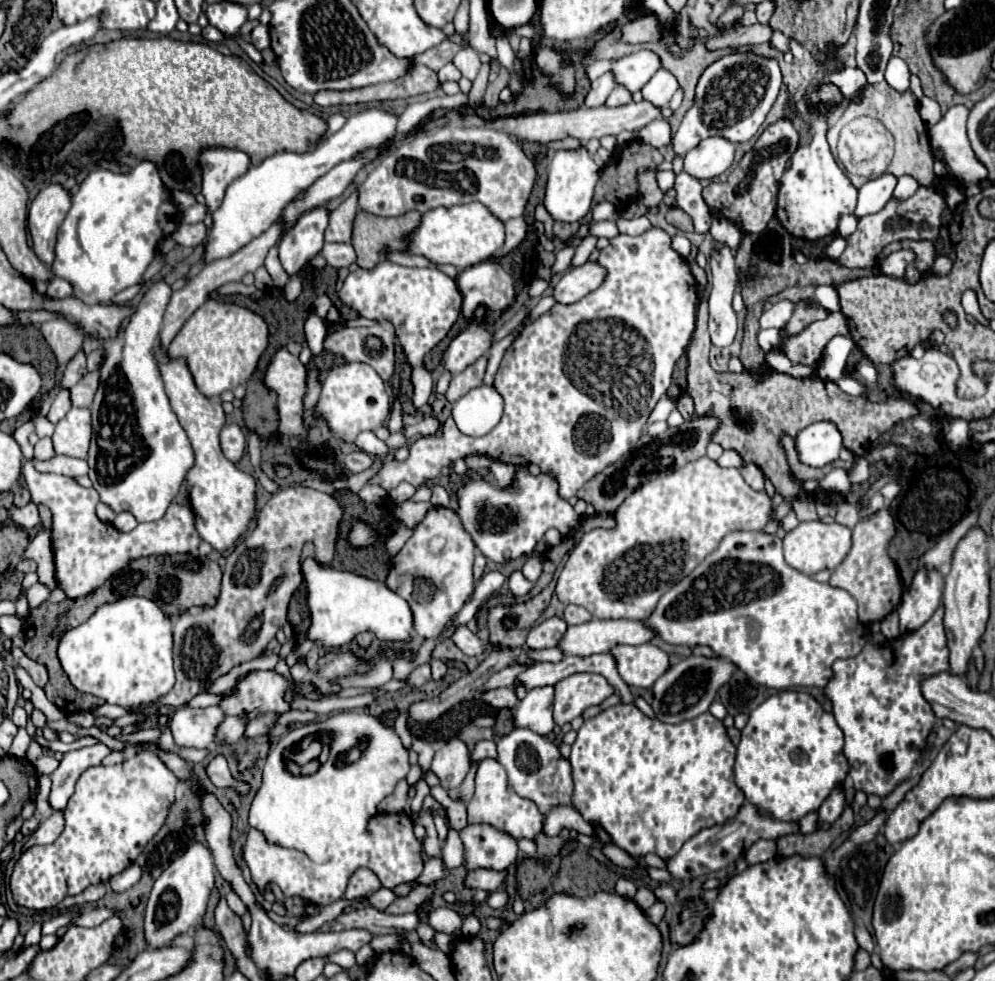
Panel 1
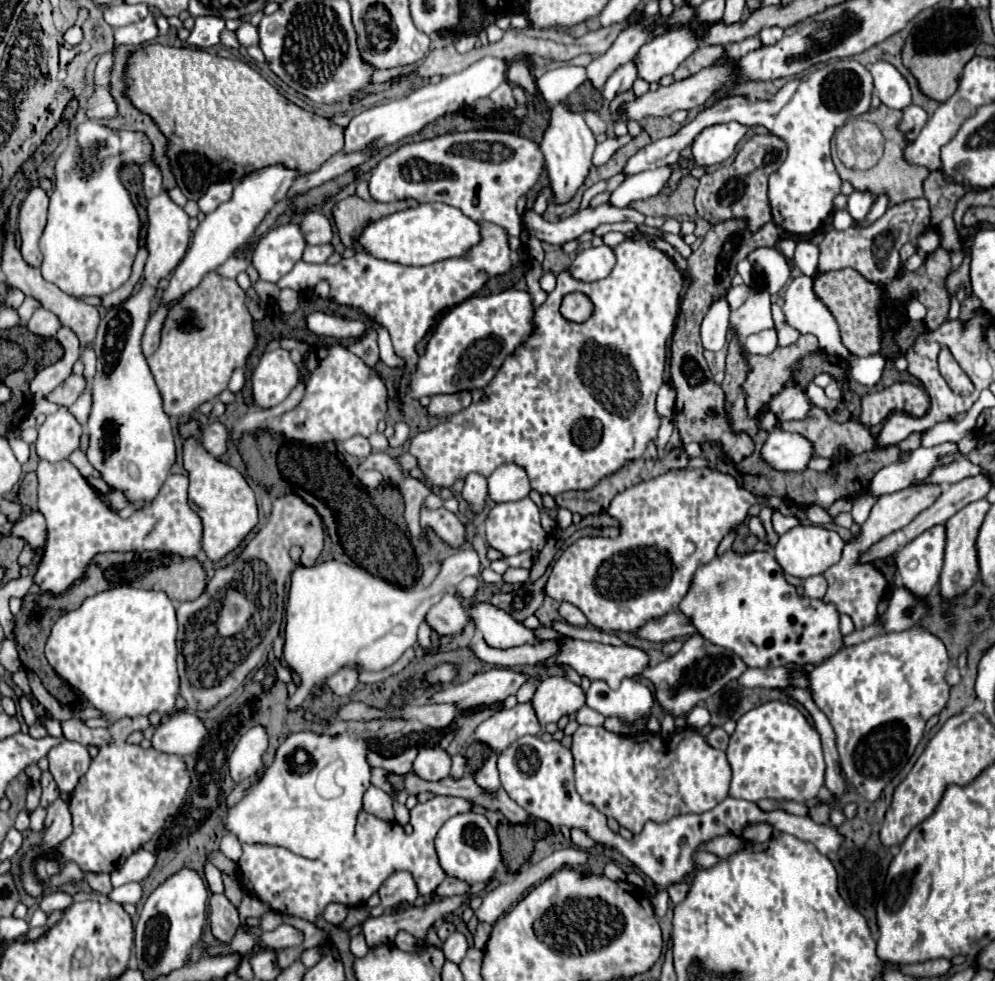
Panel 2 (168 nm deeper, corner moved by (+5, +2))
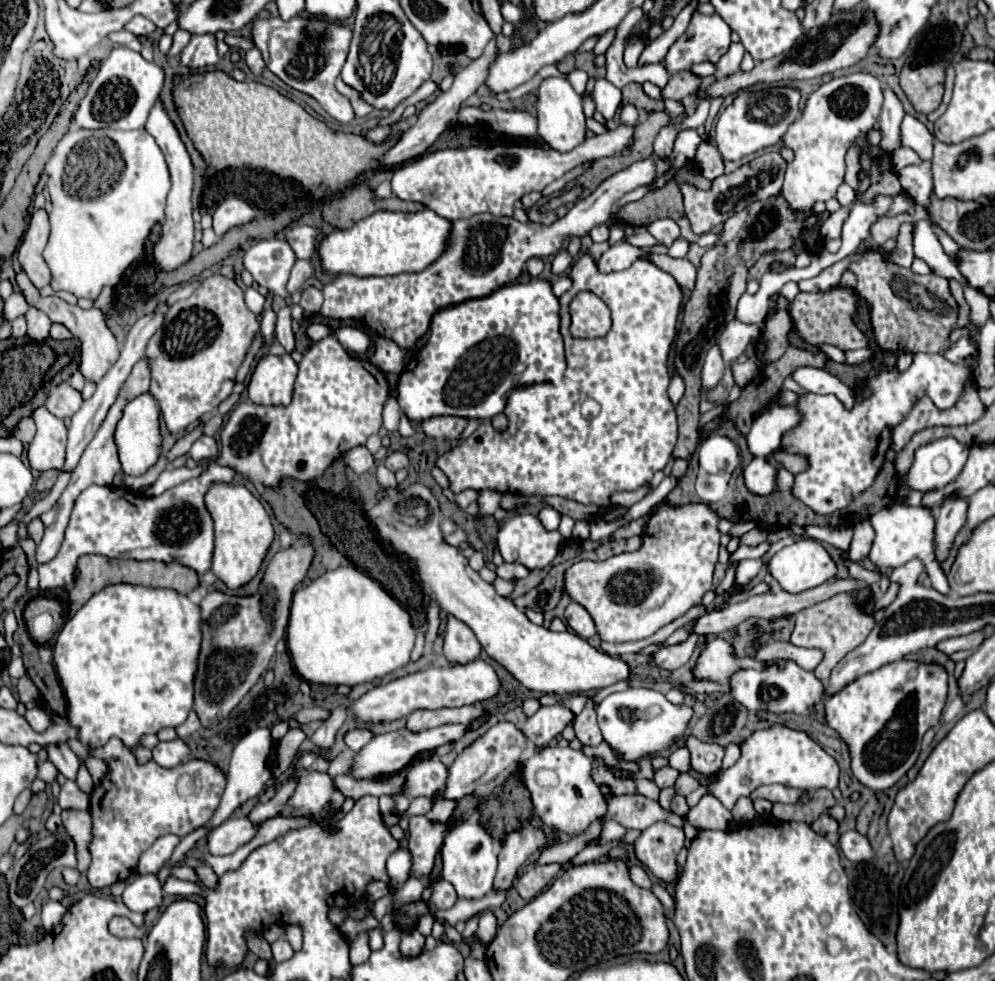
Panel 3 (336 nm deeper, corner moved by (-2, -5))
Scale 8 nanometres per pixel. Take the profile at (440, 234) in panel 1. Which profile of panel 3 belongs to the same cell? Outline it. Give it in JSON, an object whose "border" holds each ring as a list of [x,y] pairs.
{"border":[[[429,208],[407,214],[379,210],[355,222],[351,228],[335,228],[331,234],[325,234],[317,246],[317,254],[323,274],[353,274],[359,278],[367,278],[421,272],[443,254],[449,232],[451,220],[437,216]]]}

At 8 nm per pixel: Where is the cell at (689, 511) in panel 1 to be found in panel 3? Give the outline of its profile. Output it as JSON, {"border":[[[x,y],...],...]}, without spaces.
{"border":[[[663,502],[651,514],[643,532],[643,546],[637,552],[619,554],[603,562],[583,560],[573,564],[565,574],[565,590],[591,614],[601,640],[645,640],[683,616],[711,590],[711,576],[719,554],[719,520],[705,504],[671,508]]]}

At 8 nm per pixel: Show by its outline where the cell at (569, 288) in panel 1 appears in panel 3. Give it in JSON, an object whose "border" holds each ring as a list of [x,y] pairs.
{"border":[[[619,242],[619,244],[613,244],[613,246],[599,258],[599,268],[601,268],[603,272],[625,270],[625,268],[629,268],[629,266],[631,266],[635,260],[639,260],[639,258],[649,260],[649,254],[643,252],[643,248],[639,248],[639,246]]]}

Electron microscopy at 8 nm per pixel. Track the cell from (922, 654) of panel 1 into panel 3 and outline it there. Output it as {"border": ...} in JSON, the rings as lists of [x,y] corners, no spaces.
{"border":[[[899,660],[857,678],[847,688],[831,696],[825,702],[823,714],[825,714],[825,724],[837,730],[851,748],[853,776],[871,790],[887,790],[901,776],[905,776],[907,770],[915,764],[921,750],[923,734],[939,722],[945,698],[947,698],[947,672],[941,666],[927,666],[911,660]]]}

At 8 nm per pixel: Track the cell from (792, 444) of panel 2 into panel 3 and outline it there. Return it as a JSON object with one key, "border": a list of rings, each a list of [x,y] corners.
{"border":[[[753,458],[743,472],[743,478],[745,478],[745,488],[751,494],[767,496],[773,492],[775,486],[775,466],[765,458]]]}

